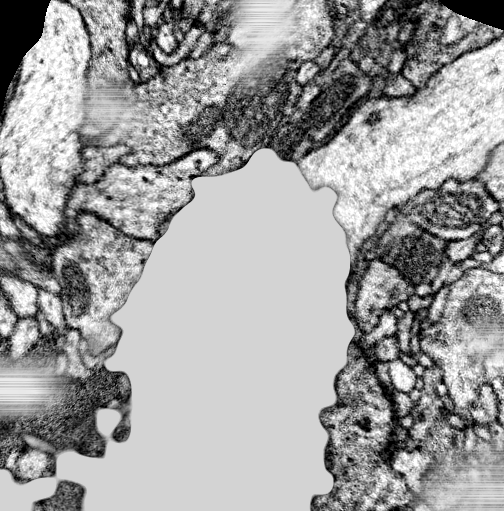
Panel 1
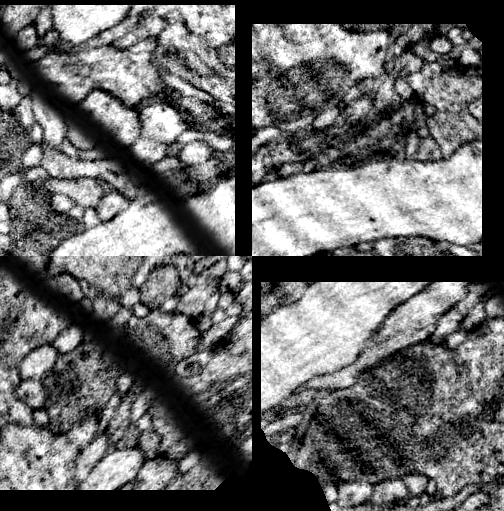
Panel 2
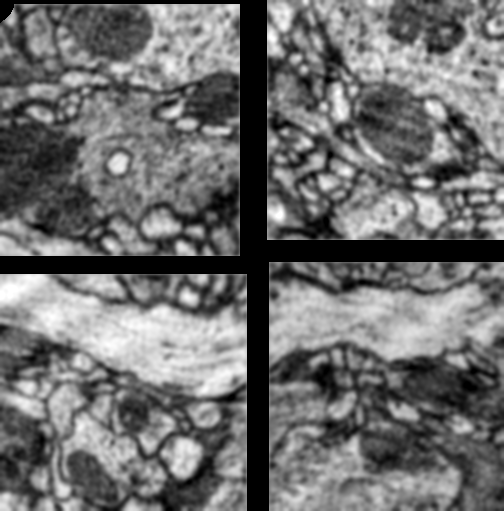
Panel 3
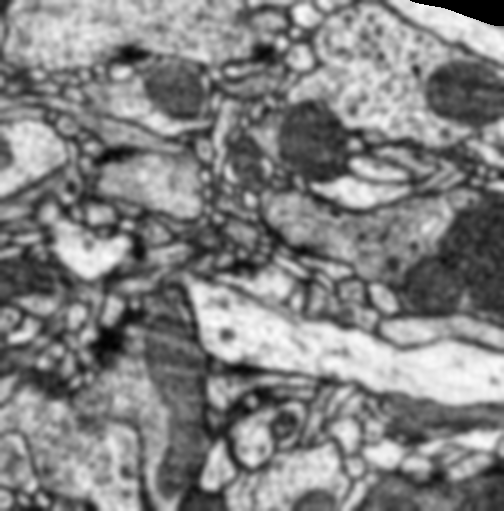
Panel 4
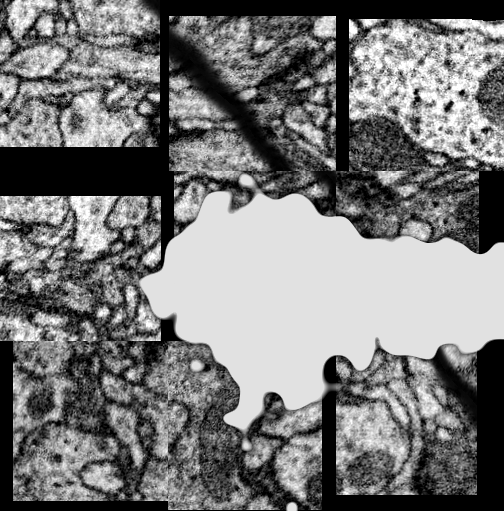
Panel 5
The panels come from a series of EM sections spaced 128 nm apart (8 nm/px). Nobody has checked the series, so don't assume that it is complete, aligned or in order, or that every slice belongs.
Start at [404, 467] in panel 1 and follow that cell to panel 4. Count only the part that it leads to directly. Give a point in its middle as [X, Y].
[362, 164]

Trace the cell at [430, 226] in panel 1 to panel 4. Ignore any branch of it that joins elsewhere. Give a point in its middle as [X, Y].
[99, 215]

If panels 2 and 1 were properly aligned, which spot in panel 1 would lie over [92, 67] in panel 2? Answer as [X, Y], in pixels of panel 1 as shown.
[61, 204]

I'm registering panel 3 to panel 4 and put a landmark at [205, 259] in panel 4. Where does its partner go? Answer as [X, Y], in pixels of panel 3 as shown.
[308, 278]

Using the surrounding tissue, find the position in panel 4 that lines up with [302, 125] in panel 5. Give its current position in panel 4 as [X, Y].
[257, 118]

